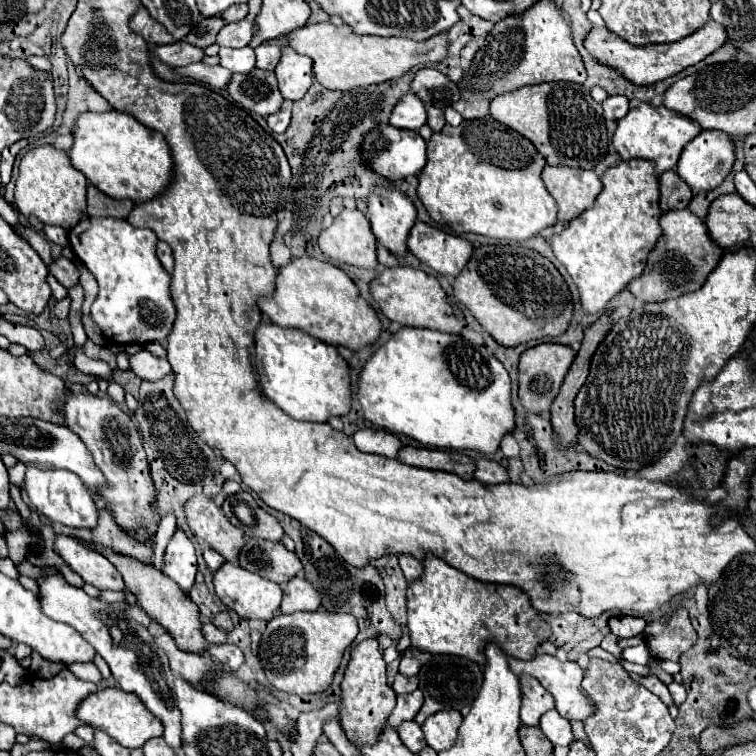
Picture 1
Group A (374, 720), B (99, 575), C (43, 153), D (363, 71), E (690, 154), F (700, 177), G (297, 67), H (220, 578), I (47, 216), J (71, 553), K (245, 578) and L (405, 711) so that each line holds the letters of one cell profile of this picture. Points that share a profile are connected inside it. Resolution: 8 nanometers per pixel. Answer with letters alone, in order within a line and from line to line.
A
B J
C I
D
E F
G
H K
L

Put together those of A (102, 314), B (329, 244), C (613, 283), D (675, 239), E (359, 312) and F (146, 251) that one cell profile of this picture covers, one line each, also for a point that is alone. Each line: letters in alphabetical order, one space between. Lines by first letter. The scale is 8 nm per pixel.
A F
B
C
D
E

